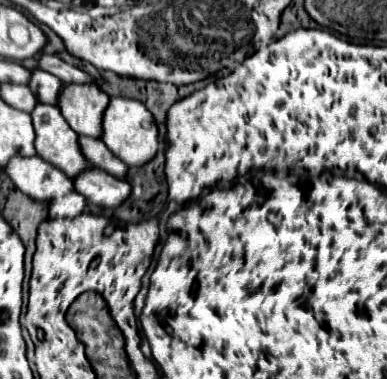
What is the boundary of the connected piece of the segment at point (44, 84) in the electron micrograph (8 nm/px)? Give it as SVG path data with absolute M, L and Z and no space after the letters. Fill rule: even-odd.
M32 70L32 74L36 74L36 78L32 78L32 82L28 82L30 90L36 90L36 96L38 96L40 102L56 104L58 92L64 84L56 76L52 76L44 70Z

